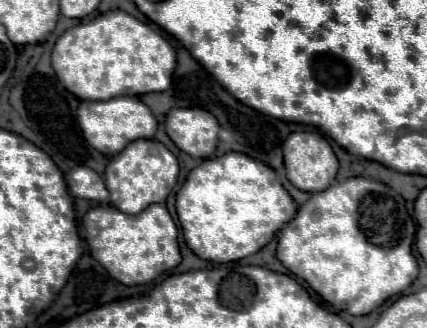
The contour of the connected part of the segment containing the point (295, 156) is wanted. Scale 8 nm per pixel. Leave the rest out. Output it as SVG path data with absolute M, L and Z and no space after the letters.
M291 133L283 155L287 179L301 191L323 191L337 175L337 157L321 133Z

